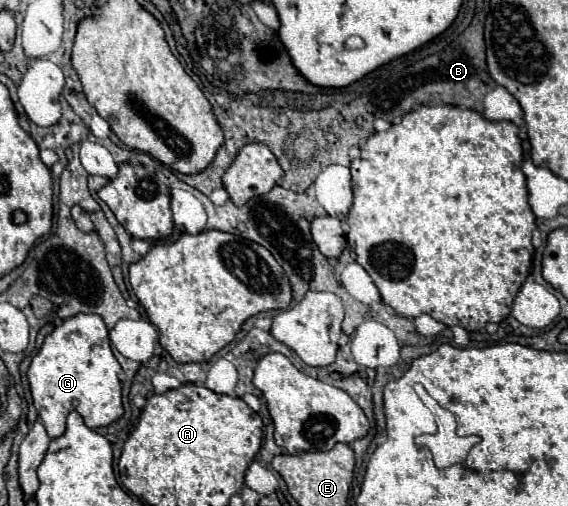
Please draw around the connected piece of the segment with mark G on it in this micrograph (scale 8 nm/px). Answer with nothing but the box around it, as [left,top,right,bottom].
[27,314,123,438]

